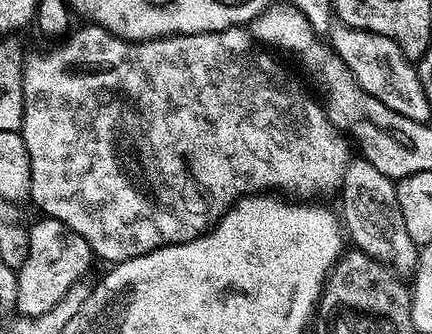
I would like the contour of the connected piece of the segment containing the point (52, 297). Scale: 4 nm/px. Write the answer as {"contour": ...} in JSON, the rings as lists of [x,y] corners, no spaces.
{"contour":[[[41,217],[38,220],[34,227],[28,228],[27,261],[16,268],[17,311],[22,315],[47,313],[75,284],[82,282],[89,266],[95,263],[93,250],[79,233],[67,229],[58,219]]]}

